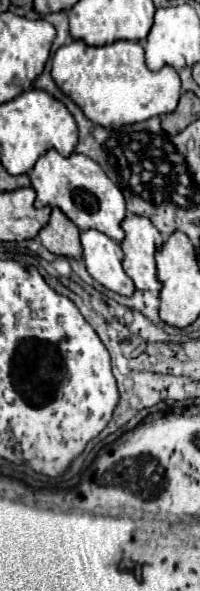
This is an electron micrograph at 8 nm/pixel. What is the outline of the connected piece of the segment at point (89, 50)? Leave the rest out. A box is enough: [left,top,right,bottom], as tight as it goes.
[52,40,180,130]

